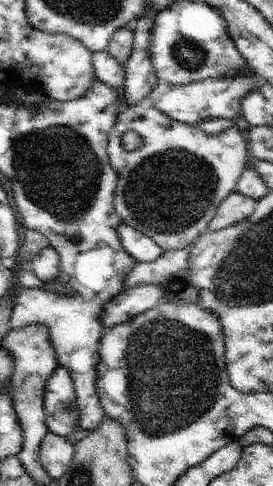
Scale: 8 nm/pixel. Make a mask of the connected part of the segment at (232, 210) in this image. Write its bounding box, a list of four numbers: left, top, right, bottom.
[206,192,256,232]

